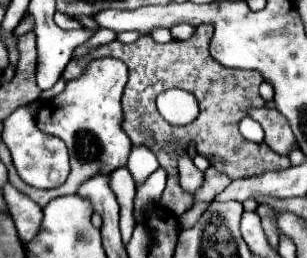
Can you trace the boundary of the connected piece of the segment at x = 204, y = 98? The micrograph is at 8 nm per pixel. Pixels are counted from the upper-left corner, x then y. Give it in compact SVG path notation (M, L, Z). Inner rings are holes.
M202 24L198 26L196 34L190 40L172 40L168 44L158 44L152 36L140 36L132 44L122 44L118 40L94 48L88 56L80 60L70 60L64 70L64 80L72 80L84 72L84 66L92 58L112 56L122 60L128 66L128 84L122 98L124 108L124 132L130 136L134 146L148 146L158 156L160 166L168 172L166 190L160 198L160 206L176 218L180 218L186 210L194 206L194 196L184 192L178 184L178 148L188 146L188 142L196 142L200 154L206 154L218 170L224 170L232 180L264 174L268 170L284 170L290 166L288 156L278 156L266 144L248 142L238 132L238 122L246 116L250 106L264 106L266 100L260 96L258 88L262 84L260 72L244 72L220 66L208 52L212 40L212 26ZM168 88L182 88L190 90L200 104L200 116L190 122L188 126L170 126L160 112L156 110L156 96Z

